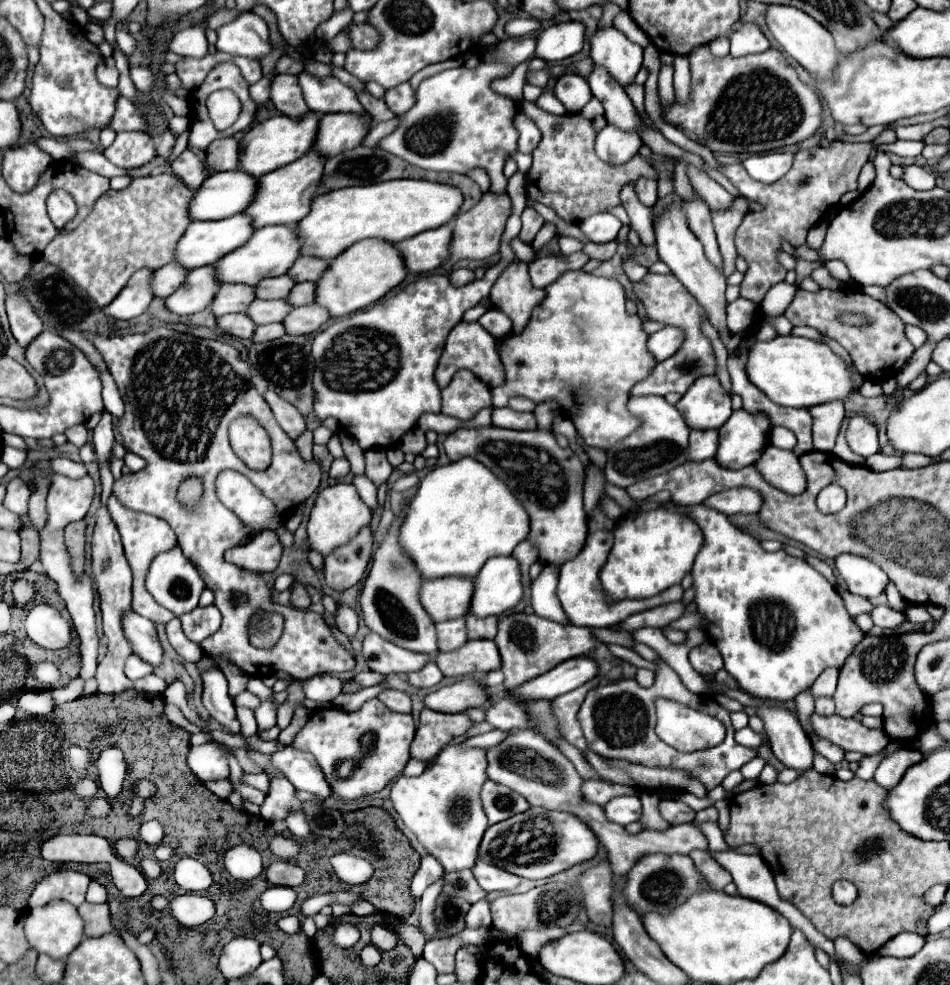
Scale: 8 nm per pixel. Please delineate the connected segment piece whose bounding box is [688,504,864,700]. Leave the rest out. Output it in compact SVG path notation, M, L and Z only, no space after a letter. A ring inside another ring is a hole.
M704 504L688 506L690 518L702 528L706 544L700 550L692 568L692 588L696 610L706 618L706 634L724 658L724 670L750 696L792 700L826 668L842 668L852 648L860 642L864 632L854 624L844 608L842 596L830 582L816 572L806 560L780 552L762 550L760 542L750 534L740 532L728 522L728 516Z

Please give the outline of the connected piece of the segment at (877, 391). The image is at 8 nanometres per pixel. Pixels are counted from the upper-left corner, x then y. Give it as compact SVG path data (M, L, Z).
M866 380L858 392L864 397L876 397L883 394L881 383L875 380Z

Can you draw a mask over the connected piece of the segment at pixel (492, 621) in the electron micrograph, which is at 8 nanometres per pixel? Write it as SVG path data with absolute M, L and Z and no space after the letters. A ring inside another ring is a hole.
M466 614L466 624L468 624L468 640L478 640L478 638L488 638L492 640L496 636L496 626L498 626L498 616L486 616L478 618L474 614Z

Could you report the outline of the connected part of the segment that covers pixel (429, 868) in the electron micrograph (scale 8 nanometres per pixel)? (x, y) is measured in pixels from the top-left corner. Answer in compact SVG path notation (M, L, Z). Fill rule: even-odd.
M426 856L422 858L422 864L418 868L418 872L414 874L412 878L412 884L410 884L410 890L414 894L414 898L422 898L424 890L434 884L436 880L440 880L444 876L444 870L440 868L440 864L436 864L436 860L432 860L432 856Z

